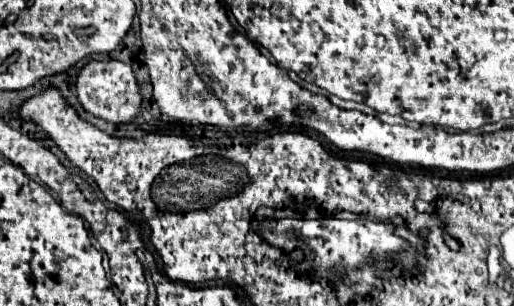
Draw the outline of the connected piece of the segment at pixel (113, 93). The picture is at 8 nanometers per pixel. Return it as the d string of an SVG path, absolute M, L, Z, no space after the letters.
M89 61L77 77L77 97L83 105L85 111L97 115L103 113L103 117L111 123L129 123L135 119L135 115L139 113L139 105L141 105L141 93L139 93L139 85L135 79L135 73L131 69L131 65L123 63L123 61Z

